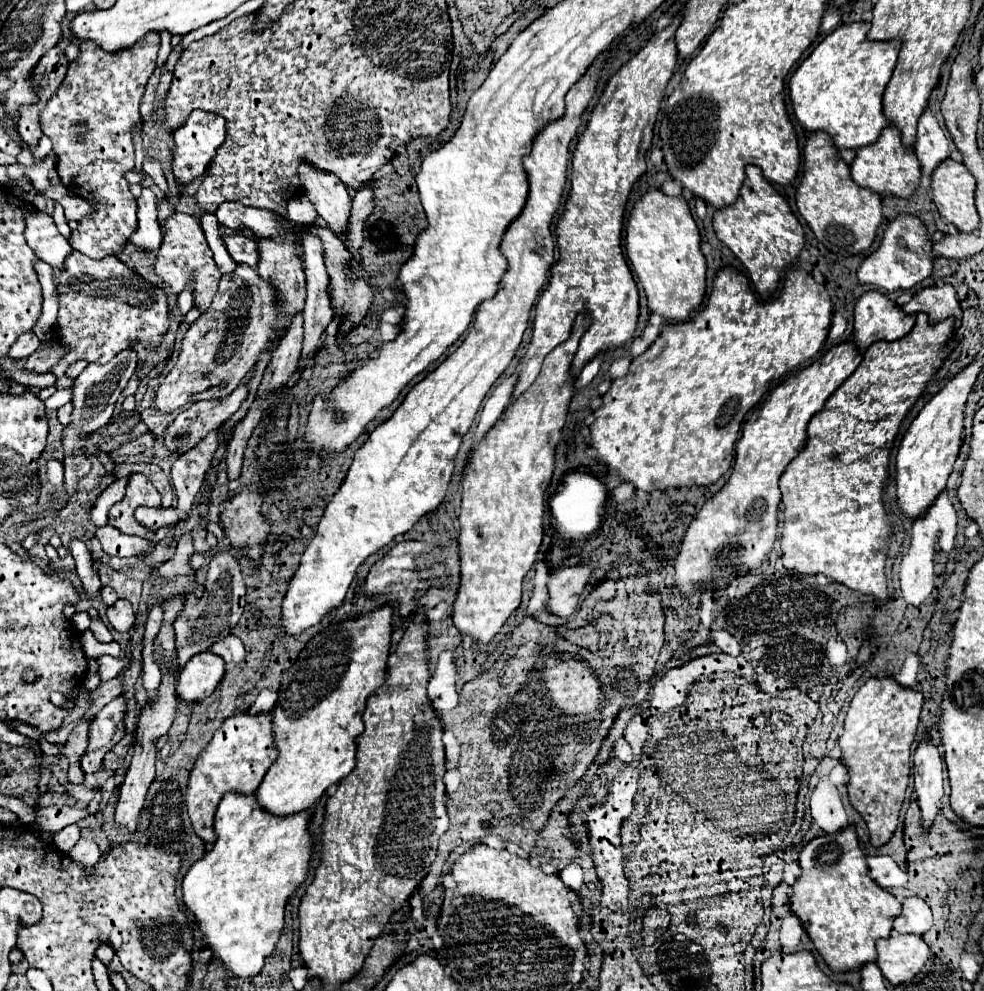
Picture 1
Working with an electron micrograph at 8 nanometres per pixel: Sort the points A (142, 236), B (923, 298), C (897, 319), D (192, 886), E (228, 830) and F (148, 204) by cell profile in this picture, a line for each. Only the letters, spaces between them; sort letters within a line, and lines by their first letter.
A F
B
C
D E

